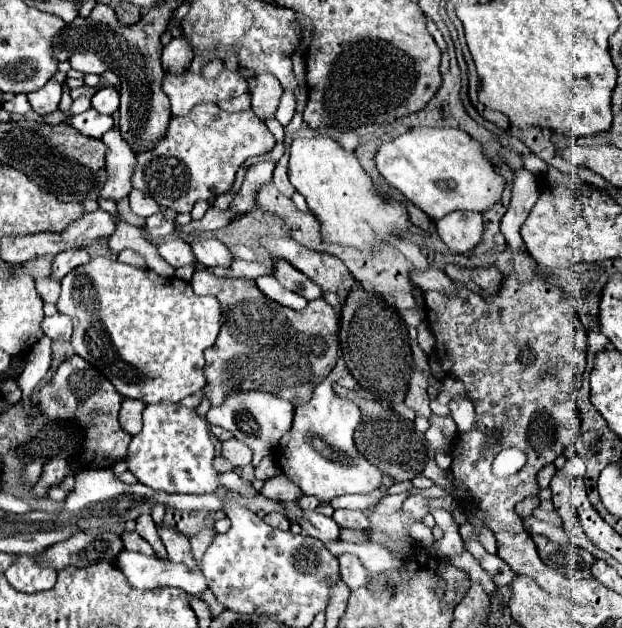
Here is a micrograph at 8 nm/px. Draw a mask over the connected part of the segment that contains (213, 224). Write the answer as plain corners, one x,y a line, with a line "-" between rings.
209,206
209,210
205,212
205,216
197,222
191,222
187,226
179,226
181,232
187,232
187,234
199,234
199,232
207,232
207,230
219,230
219,228
225,228
227,224
231,224
233,220
237,218
237,214
233,214
233,210
219,210
215,206

